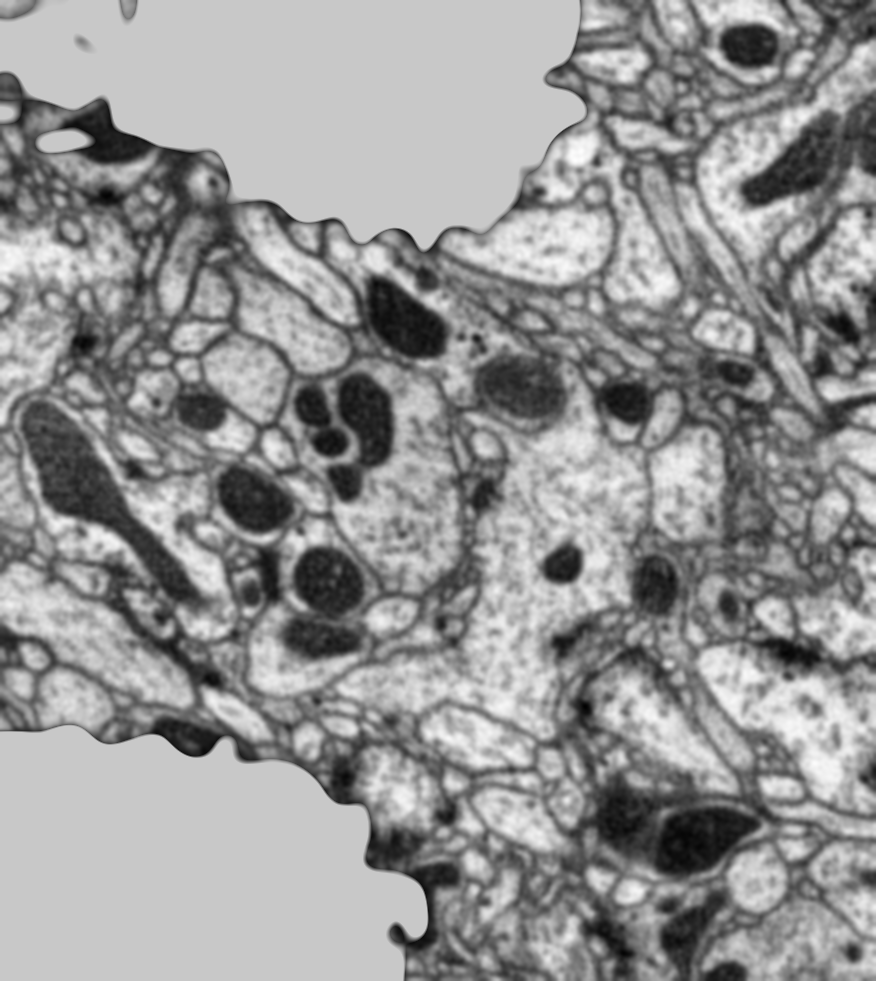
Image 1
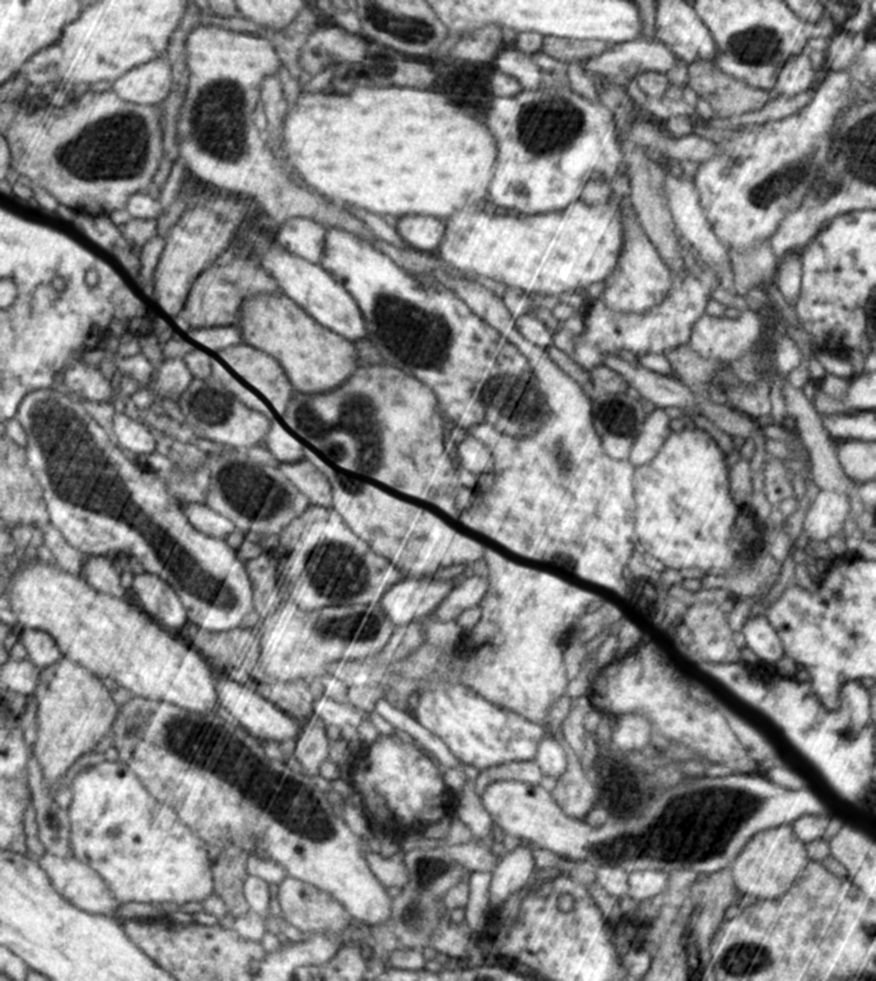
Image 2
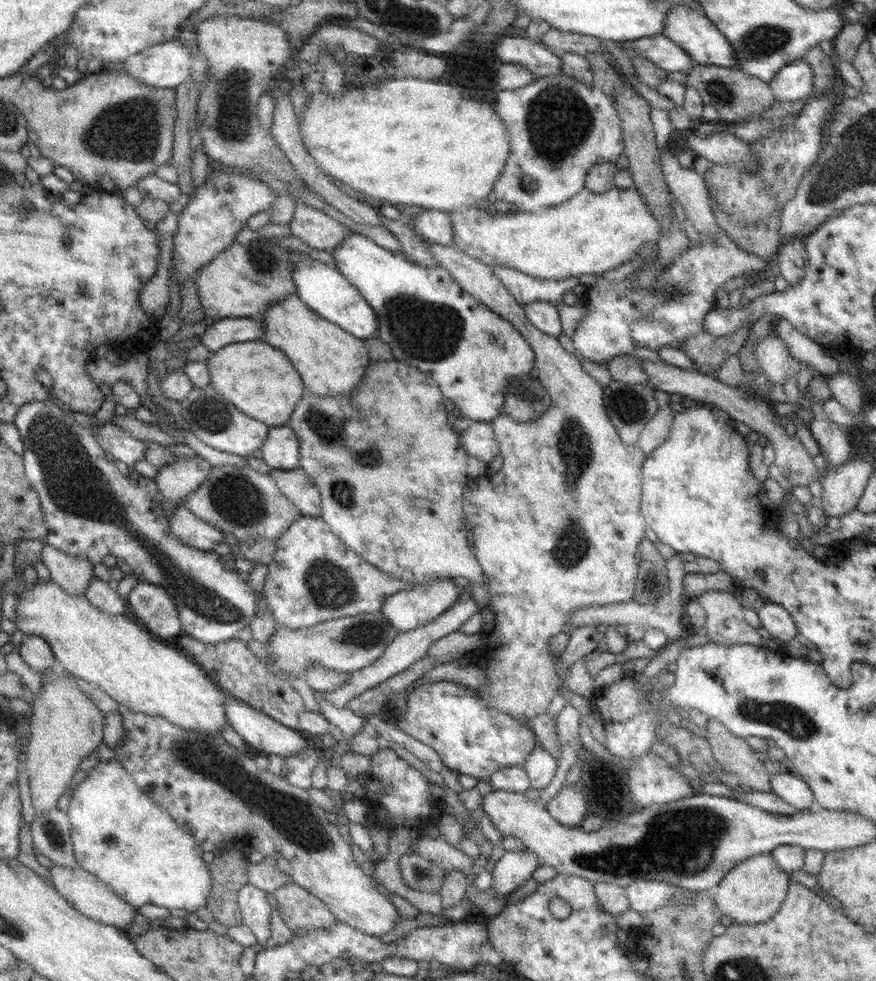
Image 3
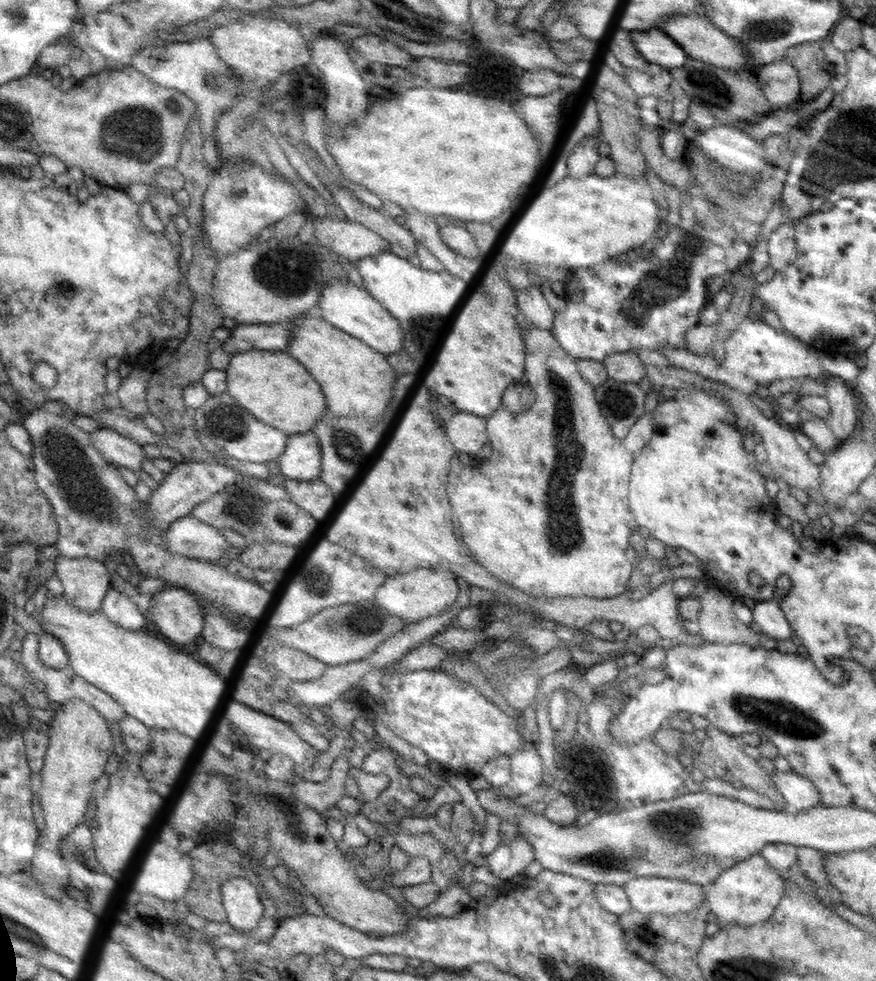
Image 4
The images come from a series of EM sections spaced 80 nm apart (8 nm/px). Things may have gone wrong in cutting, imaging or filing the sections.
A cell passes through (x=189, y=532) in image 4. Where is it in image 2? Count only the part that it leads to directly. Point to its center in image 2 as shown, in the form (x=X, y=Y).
(x=204, y=518)

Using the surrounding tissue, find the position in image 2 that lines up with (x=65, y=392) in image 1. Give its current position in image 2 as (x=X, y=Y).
(x=70, y=384)

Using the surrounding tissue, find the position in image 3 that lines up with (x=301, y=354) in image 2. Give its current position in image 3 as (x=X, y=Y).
(x=306, y=347)

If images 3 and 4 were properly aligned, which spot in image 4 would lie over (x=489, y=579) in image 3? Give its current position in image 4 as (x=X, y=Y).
(x=480, y=574)

